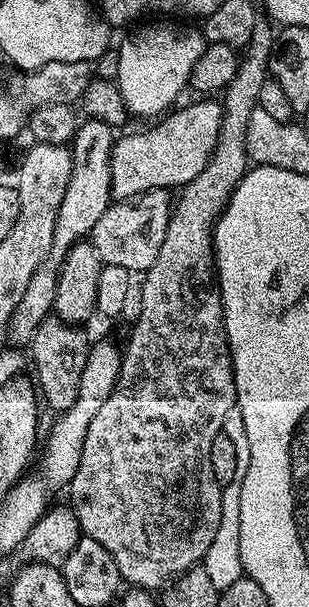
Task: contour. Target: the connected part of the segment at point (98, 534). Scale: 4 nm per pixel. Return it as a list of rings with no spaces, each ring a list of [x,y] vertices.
[[[259,17],[255,20],[255,28],[253,29],[253,37],[251,38],[250,43],[247,44],[245,48],[245,55],[247,54],[249,58],[252,59],[255,63],[247,63],[247,61],[240,62],[239,68],[237,69],[237,77],[233,77],[233,81],[229,81],[229,85],[223,90],[221,93],[221,102],[223,105],[223,117],[221,119],[221,133],[217,137],[217,145],[213,145],[213,153],[209,157],[209,161],[205,165],[205,169],[197,175],[197,177],[193,177],[193,181],[189,181],[186,183],[184,187],[178,192],[177,195],[177,202],[172,206],[171,209],[171,220],[169,221],[169,225],[165,229],[165,241],[161,241],[161,250],[157,253],[157,257],[153,260],[153,265],[149,265],[149,269],[146,273],[142,276],[143,279],[143,288],[138,288],[137,291],[137,299],[139,295],[139,316],[135,319],[135,324],[131,327],[131,336],[127,339],[127,348],[124,346],[122,348],[121,354],[123,360],[121,361],[121,369],[119,370],[119,376],[117,377],[117,381],[113,385],[113,393],[109,393],[109,397],[105,397],[105,401],[101,405],[101,409],[97,409],[97,417],[93,417],[93,421],[89,421],[89,425],[87,426],[87,432],[85,433],[85,445],[79,451],[81,453],[81,461],[77,465],[77,469],[73,473],[73,477],[71,478],[71,482],[69,484],[69,492],[71,491],[71,500],[69,500],[70,506],[73,508],[75,516],[77,517],[77,521],[79,522],[79,529],[80,532],[86,538],[92,539],[93,541],[97,541],[97,545],[103,546],[105,549],[109,549],[109,553],[113,553],[113,561],[117,561],[117,569],[120,578],[127,584],[127,582],[131,583],[130,586],[137,588],[138,590],[150,590],[150,591],[159,591],[163,588],[166,588],[171,582],[174,582],[176,579],[183,575],[185,572],[191,570],[193,567],[198,567],[202,564],[203,558],[205,557],[205,553],[209,553],[209,545],[213,543],[213,536],[217,533],[217,529],[219,528],[219,522],[221,521],[221,511],[222,511],[222,495],[223,495],[223,487],[219,485],[217,478],[213,475],[212,466],[209,461],[210,449],[213,446],[213,439],[222,432],[223,429],[223,422],[225,421],[225,415],[230,411],[232,408],[236,406],[235,401],[235,370],[233,369],[233,365],[231,364],[231,350],[229,349],[229,345],[227,344],[227,330],[225,329],[225,321],[223,320],[223,302],[221,301],[221,297],[219,296],[219,284],[217,282],[217,272],[215,270],[215,241],[214,241],[214,234],[215,234],[215,223],[216,221],[223,216],[223,211],[229,205],[229,201],[233,197],[233,193],[237,189],[237,185],[241,182],[244,175],[247,174],[249,170],[249,160],[247,157],[247,129],[249,127],[249,117],[253,115],[253,109],[259,105],[259,98],[261,97],[261,85],[265,85],[265,81],[269,78],[269,72],[266,65],[266,59],[270,57],[271,50],[273,49],[273,45],[275,44],[275,36],[276,32],[274,30],[271,31],[271,27],[273,28],[273,23],[270,18],[267,17]]]

